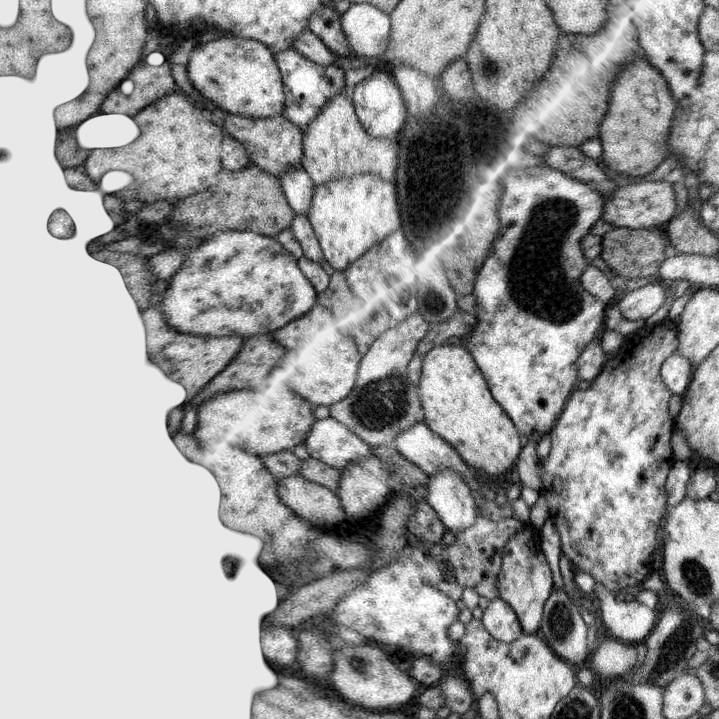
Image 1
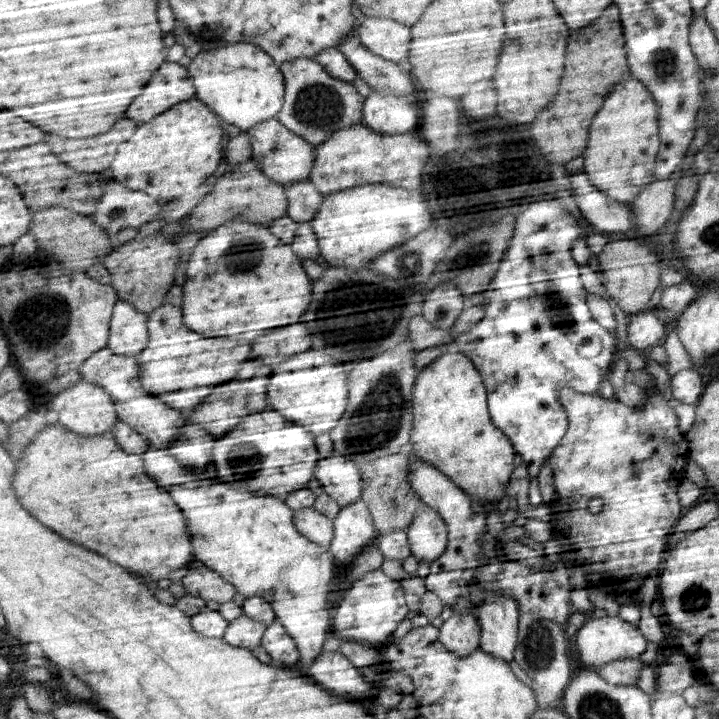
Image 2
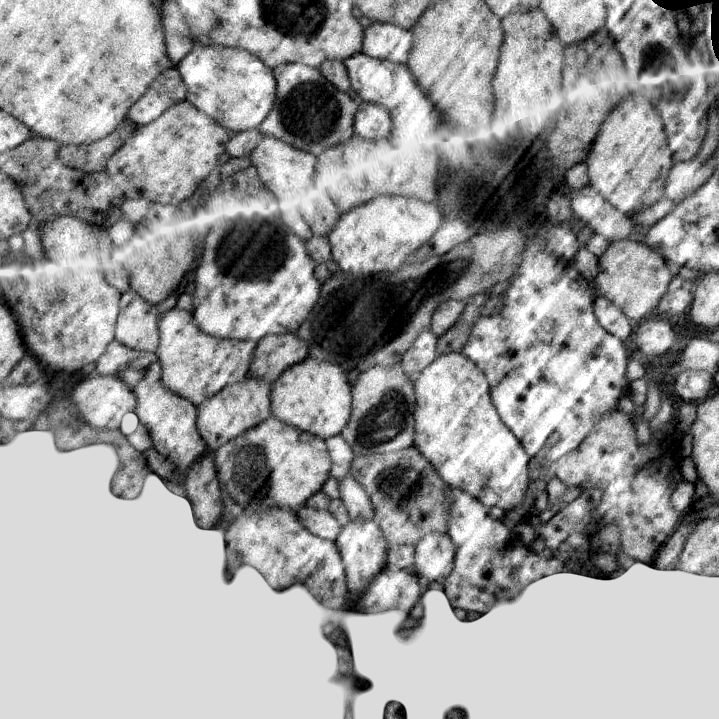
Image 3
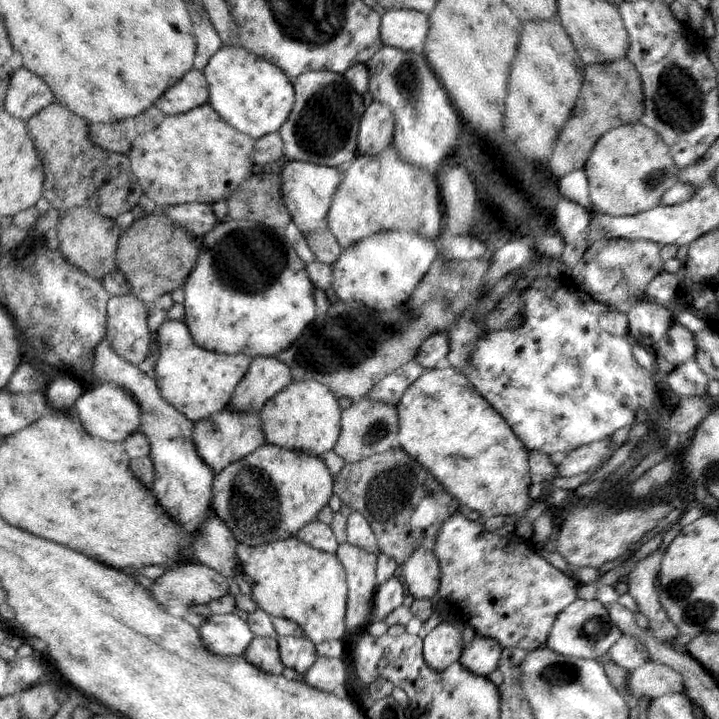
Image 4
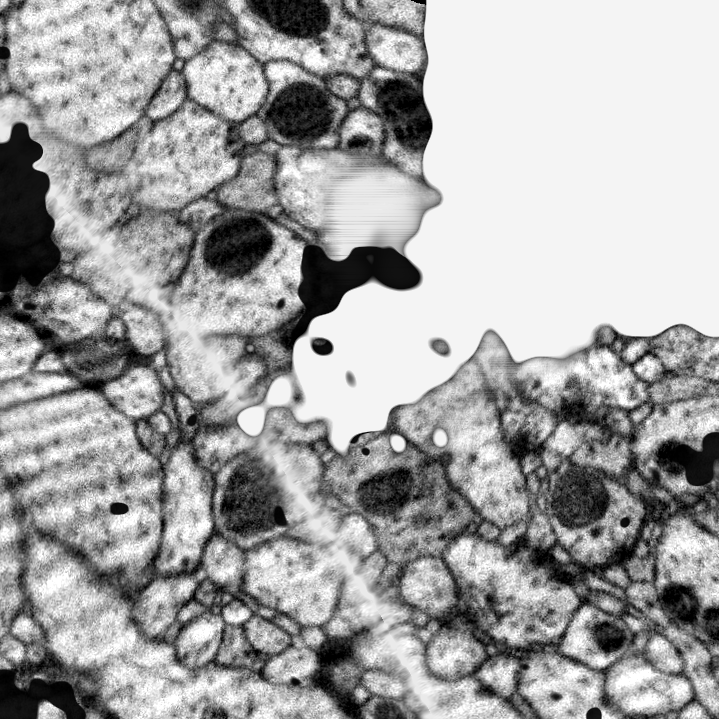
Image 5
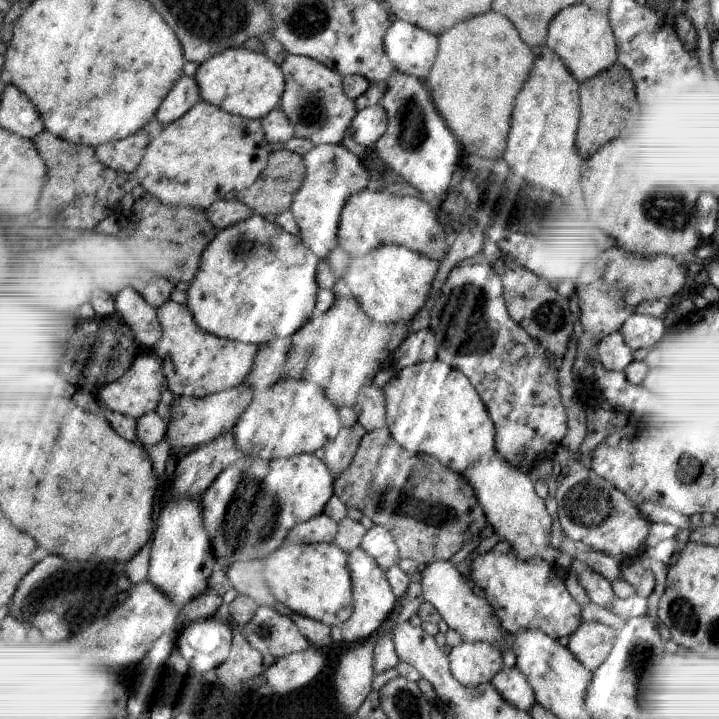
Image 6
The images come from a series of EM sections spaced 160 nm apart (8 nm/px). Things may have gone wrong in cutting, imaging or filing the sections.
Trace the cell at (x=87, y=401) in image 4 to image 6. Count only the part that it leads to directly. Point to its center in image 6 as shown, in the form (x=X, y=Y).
(x=139, y=393)

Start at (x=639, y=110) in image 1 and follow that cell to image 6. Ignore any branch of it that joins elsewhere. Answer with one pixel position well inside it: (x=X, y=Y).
(x=637, y=192)

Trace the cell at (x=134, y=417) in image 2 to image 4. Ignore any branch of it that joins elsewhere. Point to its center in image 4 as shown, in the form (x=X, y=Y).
(x=185, y=480)

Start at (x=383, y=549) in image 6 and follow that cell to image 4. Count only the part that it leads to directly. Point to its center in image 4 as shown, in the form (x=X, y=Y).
(x=358, y=531)

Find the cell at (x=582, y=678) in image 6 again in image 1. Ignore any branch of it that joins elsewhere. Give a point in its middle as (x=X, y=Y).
(x=635, y=717)

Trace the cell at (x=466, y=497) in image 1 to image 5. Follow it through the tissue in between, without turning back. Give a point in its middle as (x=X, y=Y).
(x=428, y=583)

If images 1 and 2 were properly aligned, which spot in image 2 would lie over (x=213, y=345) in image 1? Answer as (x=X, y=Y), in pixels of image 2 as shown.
(x=219, y=347)

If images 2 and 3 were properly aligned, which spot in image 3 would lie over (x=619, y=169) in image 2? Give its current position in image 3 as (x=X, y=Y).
(x=626, y=167)

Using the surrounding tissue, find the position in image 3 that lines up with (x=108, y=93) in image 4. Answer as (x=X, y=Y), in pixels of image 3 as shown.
(x=86, y=119)

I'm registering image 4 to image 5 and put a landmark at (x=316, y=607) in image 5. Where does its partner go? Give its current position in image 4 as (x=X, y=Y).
(x=333, y=616)

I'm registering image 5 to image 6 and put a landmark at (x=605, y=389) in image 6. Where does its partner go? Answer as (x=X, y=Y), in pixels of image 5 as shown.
(x=593, y=377)

